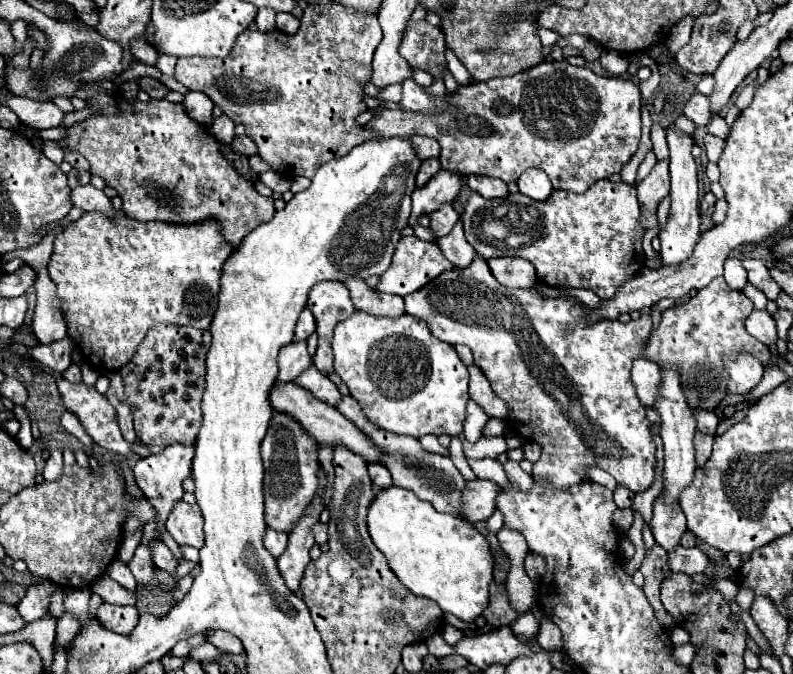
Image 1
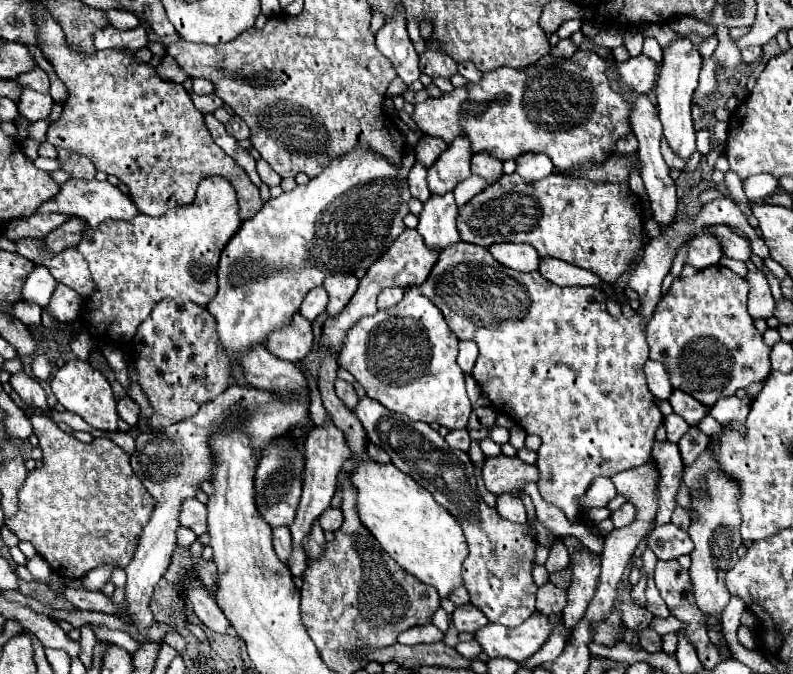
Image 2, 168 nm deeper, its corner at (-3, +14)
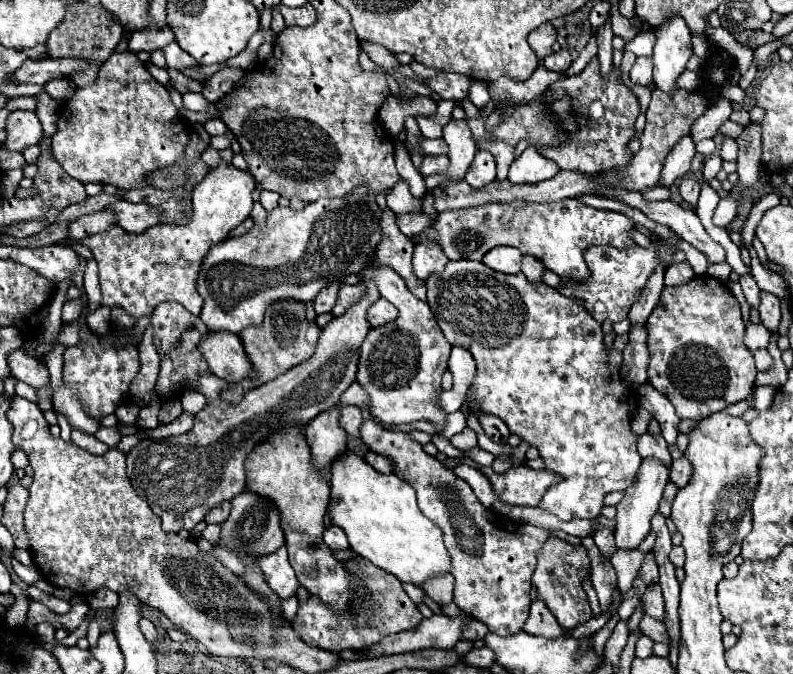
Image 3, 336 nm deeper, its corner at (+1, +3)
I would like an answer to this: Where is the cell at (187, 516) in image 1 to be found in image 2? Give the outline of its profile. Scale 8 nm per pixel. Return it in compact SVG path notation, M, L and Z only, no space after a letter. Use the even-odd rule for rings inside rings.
M186 500L180 512L180 524L190 528L196 536L202 536L206 532L206 506L198 500Z

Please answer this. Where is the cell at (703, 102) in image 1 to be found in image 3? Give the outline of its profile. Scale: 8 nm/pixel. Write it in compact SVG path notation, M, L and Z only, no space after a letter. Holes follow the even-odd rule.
M726 121L726 123L720 127L720 133L722 133L724 137L732 137L732 139L738 139L738 137L742 135L742 131L744 131L744 127L738 125L738 123L734 123L734 121Z

